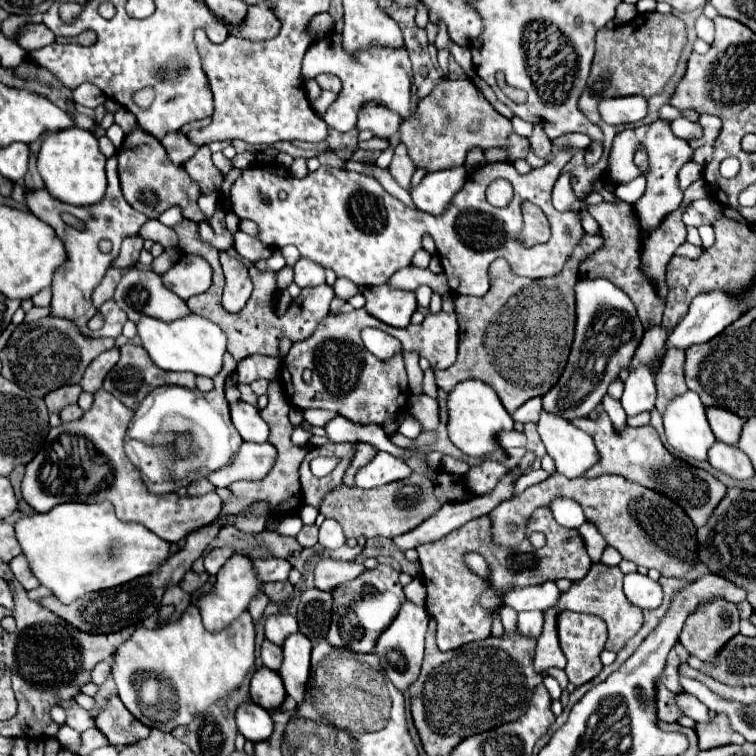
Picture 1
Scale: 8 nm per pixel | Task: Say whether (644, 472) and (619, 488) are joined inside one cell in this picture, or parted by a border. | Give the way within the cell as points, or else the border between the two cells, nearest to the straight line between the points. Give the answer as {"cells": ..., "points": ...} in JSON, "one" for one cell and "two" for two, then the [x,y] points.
{"cells":"two","points":[[583,477],[594,479],[603,475],[623,476],[626,480],[641,484],[646,488],[667,496],[684,510]]}

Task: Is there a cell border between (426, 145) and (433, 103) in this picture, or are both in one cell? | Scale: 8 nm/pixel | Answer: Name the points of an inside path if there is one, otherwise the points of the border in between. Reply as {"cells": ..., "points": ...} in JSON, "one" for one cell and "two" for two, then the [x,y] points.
{"cells":"one","points":[[422,125]]}

